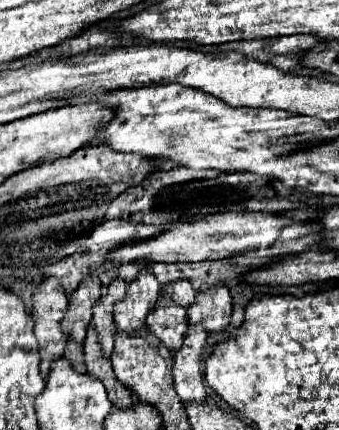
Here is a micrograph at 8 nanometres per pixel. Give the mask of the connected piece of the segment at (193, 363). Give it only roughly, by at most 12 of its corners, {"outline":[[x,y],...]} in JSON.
{"outline":[[188,327],[172,357],[182,403],[206,401],[200,371],[206,337]]}

